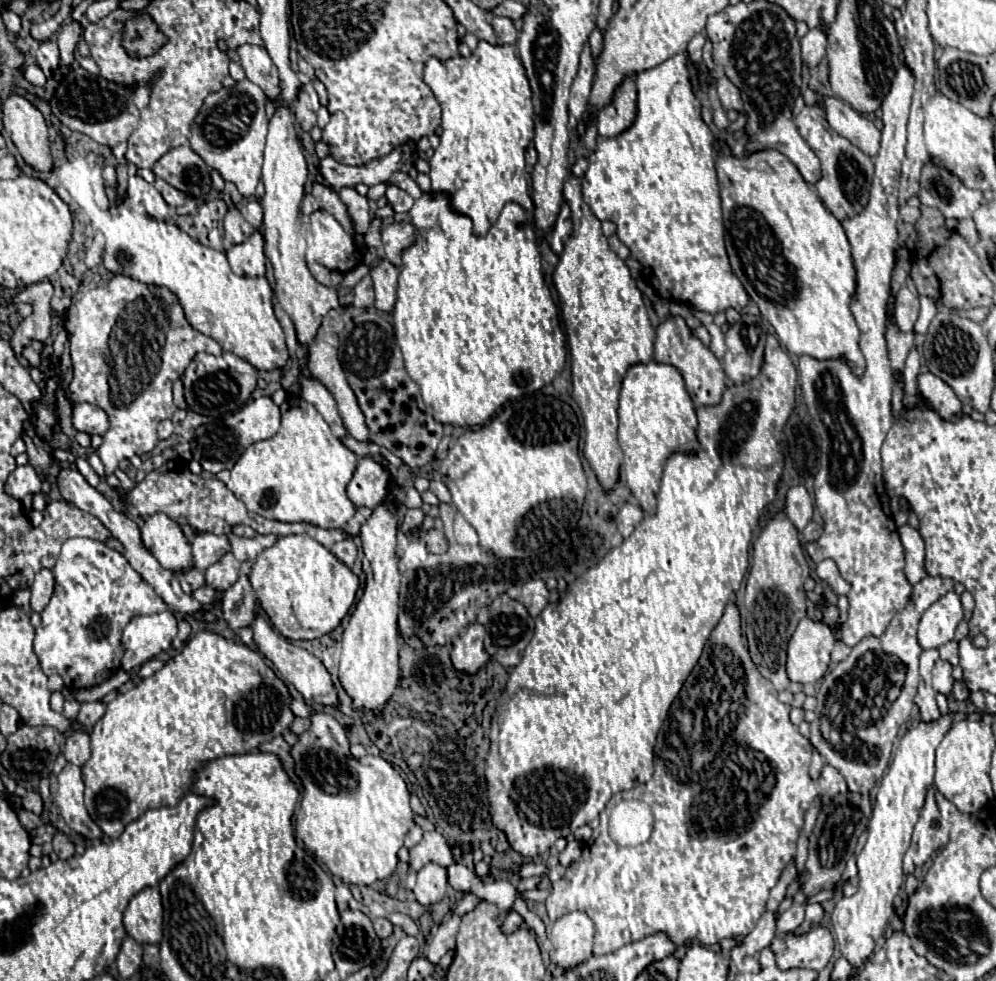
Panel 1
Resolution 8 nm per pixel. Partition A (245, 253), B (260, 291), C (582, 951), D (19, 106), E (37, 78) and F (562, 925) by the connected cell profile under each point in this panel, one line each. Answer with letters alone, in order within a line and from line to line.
A
B
C F
D
E

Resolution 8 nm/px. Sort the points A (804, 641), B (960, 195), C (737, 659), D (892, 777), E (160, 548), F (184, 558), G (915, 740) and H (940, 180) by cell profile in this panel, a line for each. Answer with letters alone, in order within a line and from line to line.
A
B H
C
D G
E F

